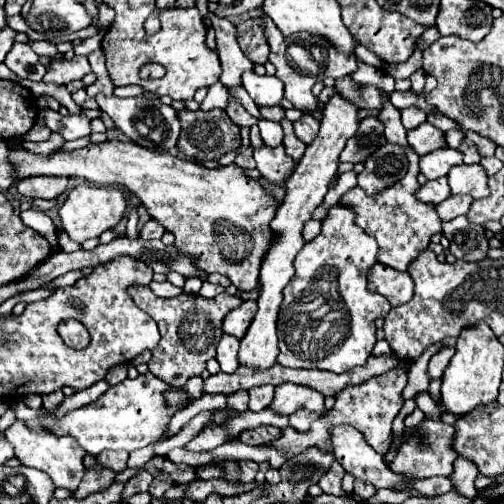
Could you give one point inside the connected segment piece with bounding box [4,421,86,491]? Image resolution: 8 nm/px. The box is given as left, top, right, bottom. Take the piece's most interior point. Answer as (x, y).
(60, 457)

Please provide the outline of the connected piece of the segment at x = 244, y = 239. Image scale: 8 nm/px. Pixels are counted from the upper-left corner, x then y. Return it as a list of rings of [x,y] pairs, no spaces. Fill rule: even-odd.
[[[22,139],[8,141],[8,159],[16,171],[16,181],[36,175],[56,175],[82,177],[92,185],[126,187],[166,231],[174,233],[176,247],[182,253],[198,257],[198,267],[206,273],[226,275],[240,291],[258,287],[260,261],[272,239],[270,221],[276,215],[278,203],[234,163],[206,169],[194,161],[150,151],[132,141],[88,143],[88,147],[76,151],[36,155],[22,147]]]

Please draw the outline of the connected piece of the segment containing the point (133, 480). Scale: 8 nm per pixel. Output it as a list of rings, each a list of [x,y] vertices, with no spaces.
[[[145,470],[139,471],[136,475],[132,476],[125,485],[124,495],[121,500],[133,496],[139,492],[148,491],[149,486],[153,482],[153,476]]]

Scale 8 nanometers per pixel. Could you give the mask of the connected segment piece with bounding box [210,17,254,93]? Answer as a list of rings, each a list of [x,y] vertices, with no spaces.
[[[210,17],[210,23],[212,23],[212,29],[216,31],[216,43],[218,43],[216,51],[218,51],[220,63],[222,63],[220,81],[222,81],[222,85],[226,85],[226,89],[230,93],[234,87],[242,85],[242,73],[252,71],[254,63],[250,59],[246,59],[246,55],[238,47],[236,29],[228,19]]]

